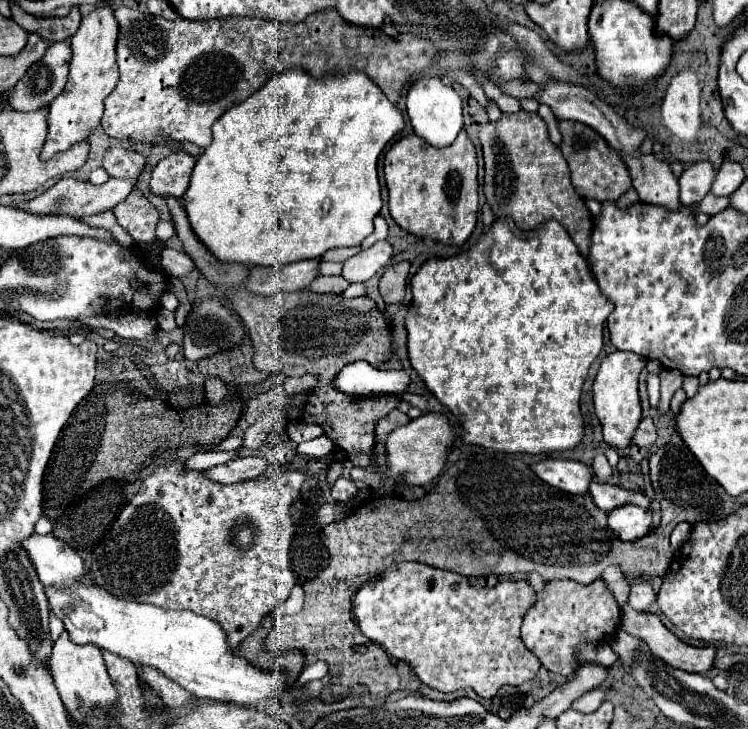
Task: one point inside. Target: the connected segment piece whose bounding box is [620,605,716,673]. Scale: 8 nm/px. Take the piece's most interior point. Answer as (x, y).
(663, 643)

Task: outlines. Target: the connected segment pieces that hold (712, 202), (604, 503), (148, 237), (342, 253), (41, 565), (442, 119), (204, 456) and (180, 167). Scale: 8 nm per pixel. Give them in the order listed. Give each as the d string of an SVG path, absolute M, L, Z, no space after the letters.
M708 193L706 197L694 208L694 214L697 212L705 213L706 215L714 215L722 209L726 209L730 205L730 197L716 197L712 193Z
M590 483L590 495L596 501L598 509L604 509L606 513L620 507L620 505L636 505L642 509L650 507L650 499L644 493L634 493L634 491L624 491L616 485L610 483Z
M138 187L114 207L118 223L134 237L136 243L150 243L156 239L154 227L158 221L158 211L154 205L140 193Z
M356 245L356 247L342 247L342 249L330 249L322 255L322 261L346 261L348 257L360 253L362 247Z
M34 533L32 537L26 537L20 547L28 553L42 585L68 587L78 579L92 581L80 555L54 535Z
M440 77L416 79L408 89L406 107L408 107L408 117L412 121L414 133L434 147L450 145L462 129L462 99L454 91L454 87L442 83Z
M200 451L200 453L194 453L186 463L184 463L184 471L204 471L204 469L210 469L214 465L220 465L220 463L228 463L232 459L236 459L236 451Z
M184 151L170 153L152 171L150 191L158 197L182 197L188 189L196 159Z

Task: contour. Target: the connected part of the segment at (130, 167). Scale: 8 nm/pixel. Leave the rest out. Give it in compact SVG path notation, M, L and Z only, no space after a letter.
M122 147L108 149L102 167L108 171L110 177L126 177L138 181L138 175L146 167L146 159L140 153L126 151Z

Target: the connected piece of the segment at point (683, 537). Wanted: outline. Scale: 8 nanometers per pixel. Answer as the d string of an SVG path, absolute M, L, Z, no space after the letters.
M678 523L678 525L674 527L674 531L672 531L672 535L670 535L670 545L672 545L672 549L678 549L684 541L688 541L690 529L692 529L692 525L688 525L688 523Z

